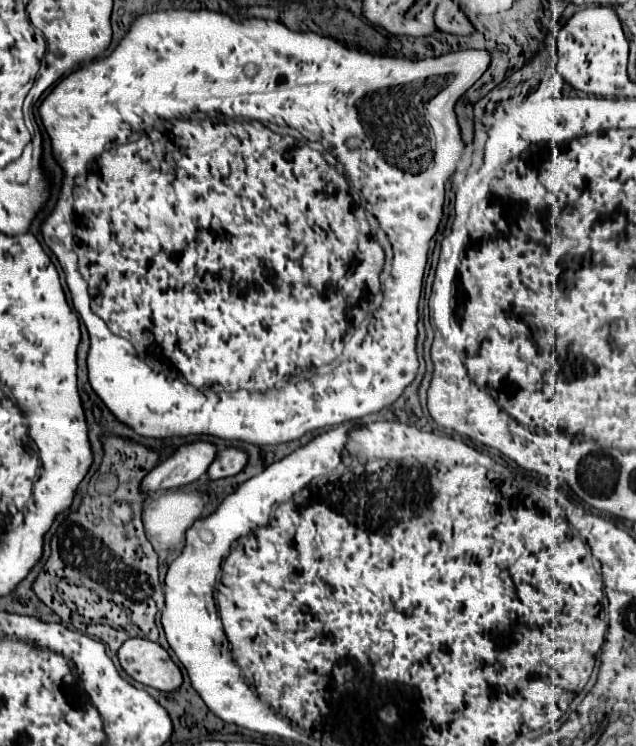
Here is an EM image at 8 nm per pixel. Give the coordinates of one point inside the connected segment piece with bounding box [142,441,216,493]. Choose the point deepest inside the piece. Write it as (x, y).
(190, 462)

